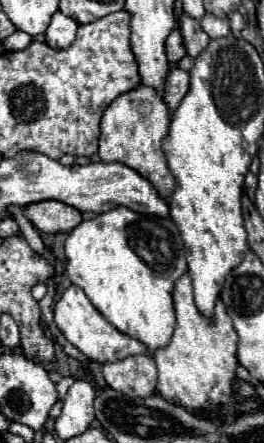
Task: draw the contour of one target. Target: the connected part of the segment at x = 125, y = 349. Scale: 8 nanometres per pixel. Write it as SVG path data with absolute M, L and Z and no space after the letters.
M69 286L65 290L65 294L57 300L55 304L55 324L57 328L63 332L63 336L75 346L79 348L85 356L89 356L91 360L97 360L97 362L117 362L117 360L123 360L131 354L143 354L147 352L145 344L131 338L131 336L125 336L123 332L119 332L113 324L109 324L103 314L89 302L89 298L85 296L85 292L79 288L79 286Z

